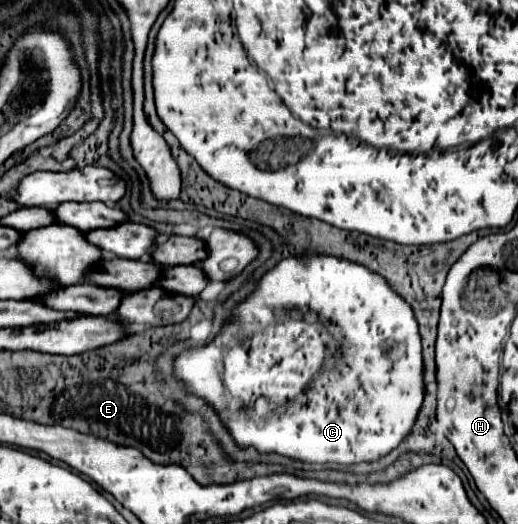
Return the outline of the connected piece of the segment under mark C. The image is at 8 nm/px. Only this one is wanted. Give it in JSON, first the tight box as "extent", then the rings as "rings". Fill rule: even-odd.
{"extent":[174,254,426,466],"rings":[[[296,254],[296,256],[288,256],[288,258],[280,260],[272,270],[268,270],[260,278],[260,282],[256,284],[254,294],[248,296],[244,302],[240,302],[232,310],[232,318],[234,320],[230,324],[226,324],[212,342],[208,342],[204,346],[186,348],[186,350],[182,350],[176,356],[176,360],[174,360],[174,378],[178,382],[182,382],[182,386],[184,386],[184,390],[188,394],[198,396],[208,406],[212,406],[227,429],[232,422],[238,422],[238,426],[240,426],[240,418],[238,416],[224,416],[228,406],[232,406],[234,402],[238,402],[244,408],[248,408],[256,418],[266,420],[262,430],[256,432],[258,438],[250,440],[250,446],[256,448],[260,454],[270,454],[272,452],[272,454],[280,454],[280,456],[286,456],[286,458],[292,458],[292,460],[308,462],[308,464],[332,462],[332,464],[352,466],[352,464],[360,464],[360,462],[378,462],[380,458],[388,456],[394,448],[398,448],[404,442],[406,434],[412,432],[412,426],[416,422],[416,414],[420,414],[420,406],[424,404],[424,394],[426,394],[426,386],[424,386],[424,360],[422,360],[422,338],[420,338],[420,332],[418,332],[416,316],[412,316],[412,306],[400,294],[396,294],[396,290],[392,290],[392,286],[388,286],[384,276],[368,270],[366,266],[354,264],[350,260],[338,260],[334,256],[324,256],[324,254]],[[334,358],[342,358],[344,366],[336,368],[330,374],[324,374],[324,370],[330,368]]]}

